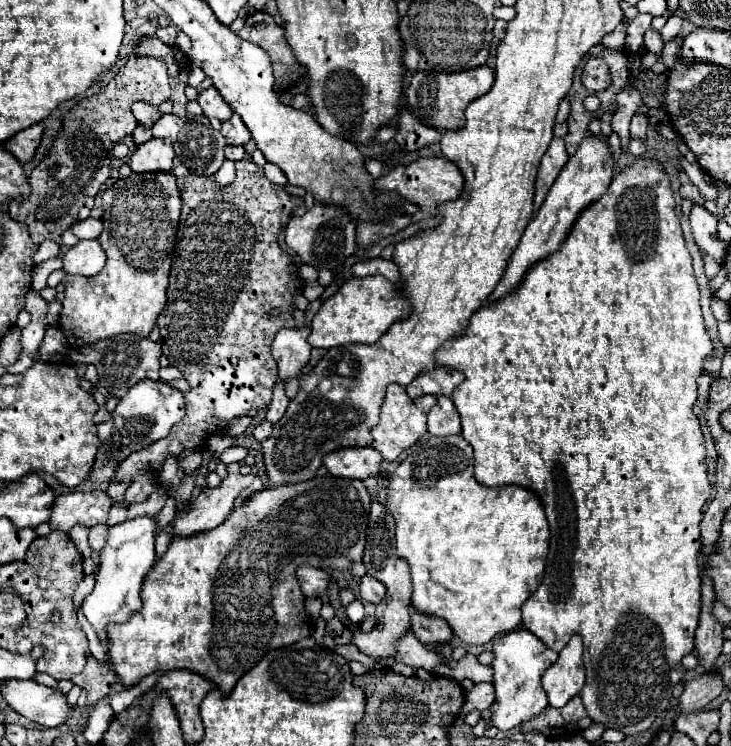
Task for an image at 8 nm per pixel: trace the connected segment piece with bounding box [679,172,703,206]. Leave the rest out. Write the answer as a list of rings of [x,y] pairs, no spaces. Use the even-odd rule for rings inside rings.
[[[685,172],[679,174],[679,180],[681,180],[681,198],[689,198],[693,204],[701,204],[703,206],[703,198],[699,196],[697,186],[691,184],[691,180],[687,178]]]

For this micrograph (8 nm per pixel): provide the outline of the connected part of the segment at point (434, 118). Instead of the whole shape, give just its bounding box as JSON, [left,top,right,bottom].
[407,66,493,130]

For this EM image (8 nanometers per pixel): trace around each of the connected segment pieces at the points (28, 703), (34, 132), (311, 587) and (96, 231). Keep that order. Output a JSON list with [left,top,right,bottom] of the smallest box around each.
[[1,680,77,728],[3,124,43,162],[297,566,331,596],[71,218,103,238]]

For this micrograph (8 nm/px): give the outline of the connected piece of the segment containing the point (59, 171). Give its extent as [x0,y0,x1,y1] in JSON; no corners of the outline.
[9,52,171,244]

